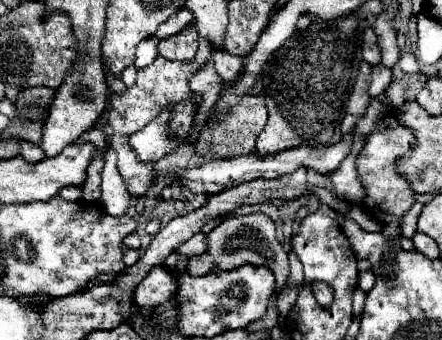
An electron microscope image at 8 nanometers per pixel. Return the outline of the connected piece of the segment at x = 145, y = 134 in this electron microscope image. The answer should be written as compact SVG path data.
M167 106L153 122L149 122L143 130L129 136L129 146L137 154L141 162L157 162L159 158L173 154L177 148L193 142L191 134L177 136L169 122L173 118L173 106Z

